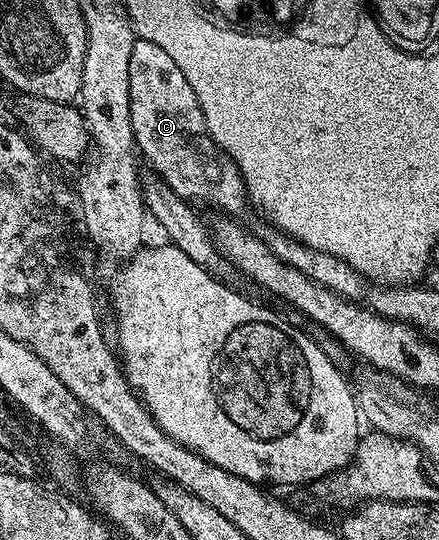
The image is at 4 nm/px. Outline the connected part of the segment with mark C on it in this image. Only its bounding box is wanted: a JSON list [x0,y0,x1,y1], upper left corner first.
[129,38,248,217]

